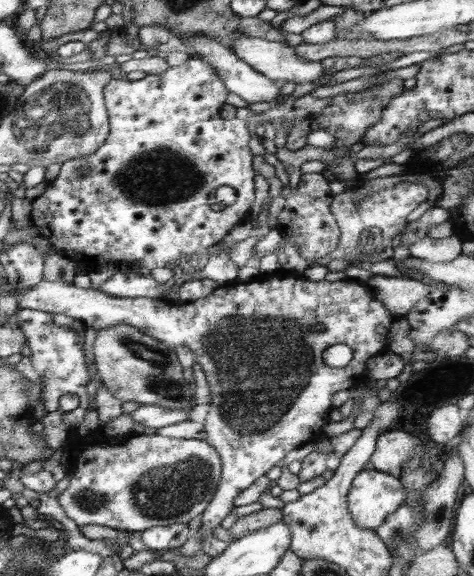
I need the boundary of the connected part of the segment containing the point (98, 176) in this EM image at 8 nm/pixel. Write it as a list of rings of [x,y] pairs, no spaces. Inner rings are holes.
[[[195,56],[187,60],[182,66],[170,67],[165,73],[159,76],[147,75],[139,80],[129,80],[127,78],[115,79],[111,77],[111,80],[105,83],[103,96],[106,109],[108,110],[108,122],[110,124],[107,141],[103,143],[101,148],[93,152],[93,154],[72,158],[71,161],[66,160],[63,162],[56,179],[48,184],[43,194],[31,201],[30,225],[39,235],[45,236],[51,244],[54,244],[57,250],[61,250],[61,254],[76,262],[81,262],[85,258],[97,258],[96,262],[99,264],[110,261],[115,263],[121,260],[121,262],[141,264],[141,266],[145,266],[145,270],[147,268],[149,270],[151,268],[167,268],[169,265],[187,267],[187,262],[191,258],[191,254],[197,254],[201,257],[203,256],[202,252],[207,250],[209,246],[213,246],[213,244],[217,245],[217,242],[221,238],[225,238],[229,234],[229,230],[239,220],[243,220],[243,216],[249,212],[249,208],[253,204],[255,184],[253,184],[253,166],[251,166],[253,154],[251,154],[251,150],[247,146],[249,144],[249,128],[248,126],[235,126],[235,128],[231,128],[231,124],[219,116],[219,108],[225,104],[229,92],[225,90],[222,77],[215,72],[213,66],[207,64],[207,61],[203,61],[201,58]],[[80,166],[86,166],[85,174],[81,174],[78,171],[80,170]],[[219,186],[231,186],[237,192],[237,199],[234,205],[224,207],[223,209],[211,205],[209,194],[215,188],[219,188]]]

